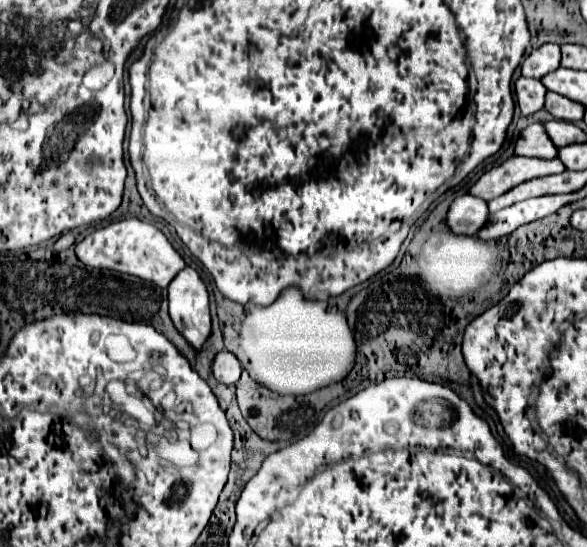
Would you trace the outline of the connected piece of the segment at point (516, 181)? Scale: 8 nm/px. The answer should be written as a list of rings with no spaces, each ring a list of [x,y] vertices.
[[[510,157],[502,165],[486,171],[472,187],[470,195],[490,201],[504,195],[512,187],[530,181],[534,177],[546,177],[562,173],[564,165],[560,159],[530,159],[530,157]]]

